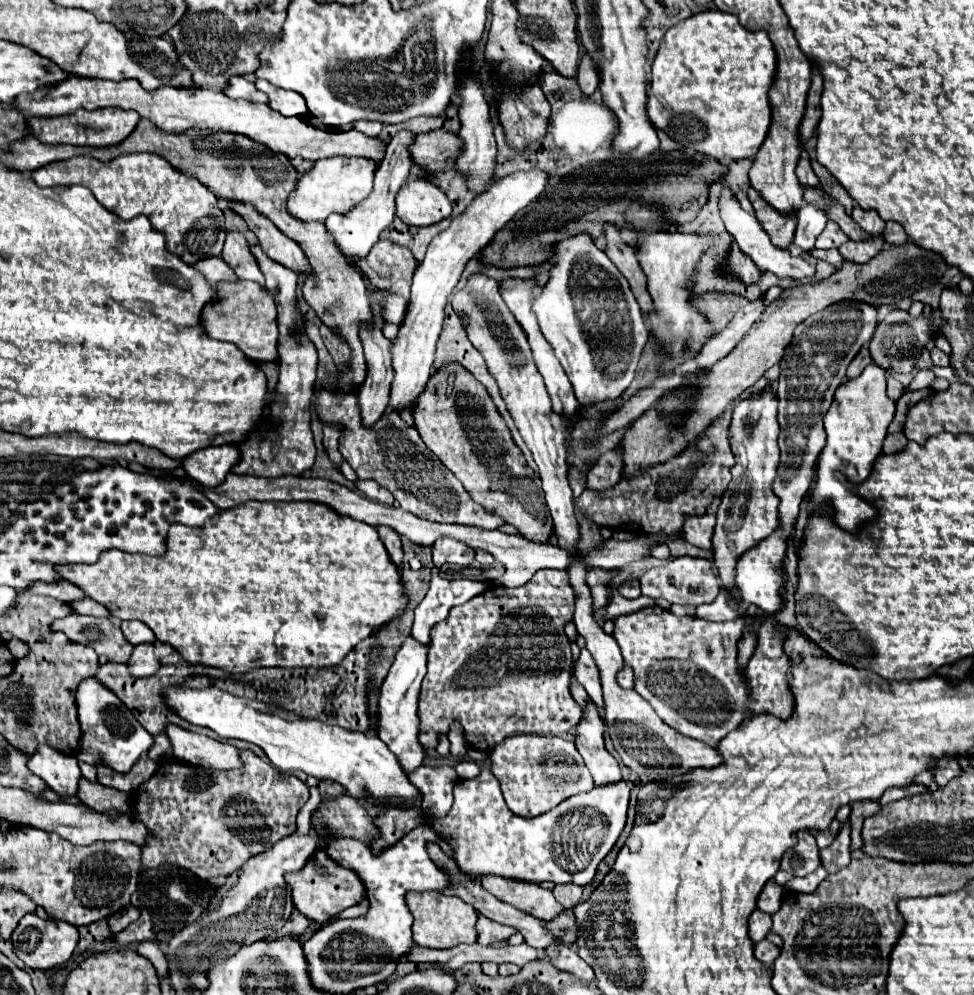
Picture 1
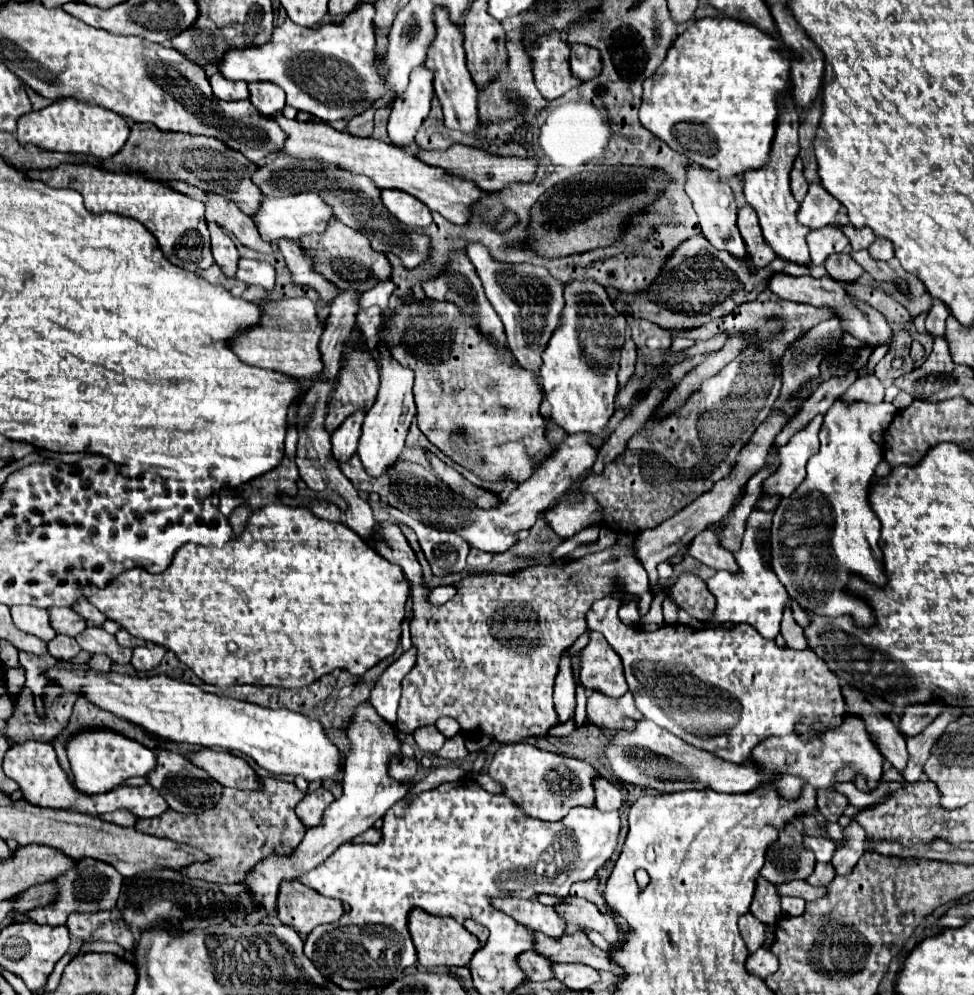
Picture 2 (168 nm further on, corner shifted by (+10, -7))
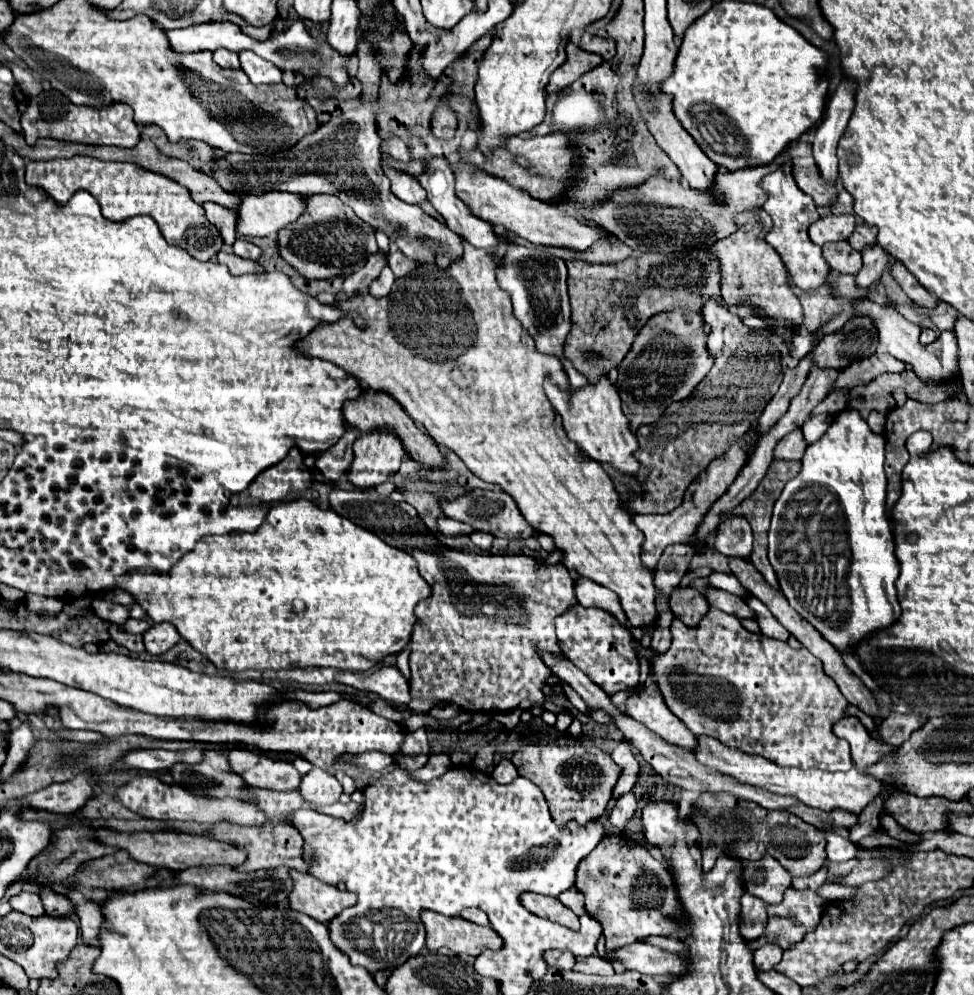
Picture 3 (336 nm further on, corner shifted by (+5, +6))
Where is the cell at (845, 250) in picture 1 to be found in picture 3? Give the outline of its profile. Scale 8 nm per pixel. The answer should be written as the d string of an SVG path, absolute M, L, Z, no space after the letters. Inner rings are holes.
M847 240L829 242L823 246L823 258L839 274L857 274L861 270L861 252L851 248Z

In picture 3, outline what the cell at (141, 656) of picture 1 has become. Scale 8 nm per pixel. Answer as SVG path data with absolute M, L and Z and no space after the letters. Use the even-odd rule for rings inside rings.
M153 624L149 632L143 634L143 642L145 642L145 650L149 654L165 654L169 648L173 648L177 642L181 640L181 636L177 634L177 630L171 624Z

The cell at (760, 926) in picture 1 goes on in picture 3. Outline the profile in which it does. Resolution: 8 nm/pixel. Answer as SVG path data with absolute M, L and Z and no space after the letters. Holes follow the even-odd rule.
M745 894L741 898L741 936L747 942L755 942L765 932L767 922L767 904L761 902L761 898L755 898L751 894Z

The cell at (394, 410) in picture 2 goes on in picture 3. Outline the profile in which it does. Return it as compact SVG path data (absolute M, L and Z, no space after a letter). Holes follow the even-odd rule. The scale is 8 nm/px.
M371 430L369 434L361 434L355 444L355 460L349 466L347 478L355 486L377 486L387 480L391 472L397 472L401 466L401 460L405 456L405 448L401 446L401 438L393 438L393 434L385 434L385 430Z

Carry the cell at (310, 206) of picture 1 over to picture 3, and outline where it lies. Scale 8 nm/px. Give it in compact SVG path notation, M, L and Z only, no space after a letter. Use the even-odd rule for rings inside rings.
M289 192L249 194L239 208L237 230L245 236L271 236L305 212L305 196Z

